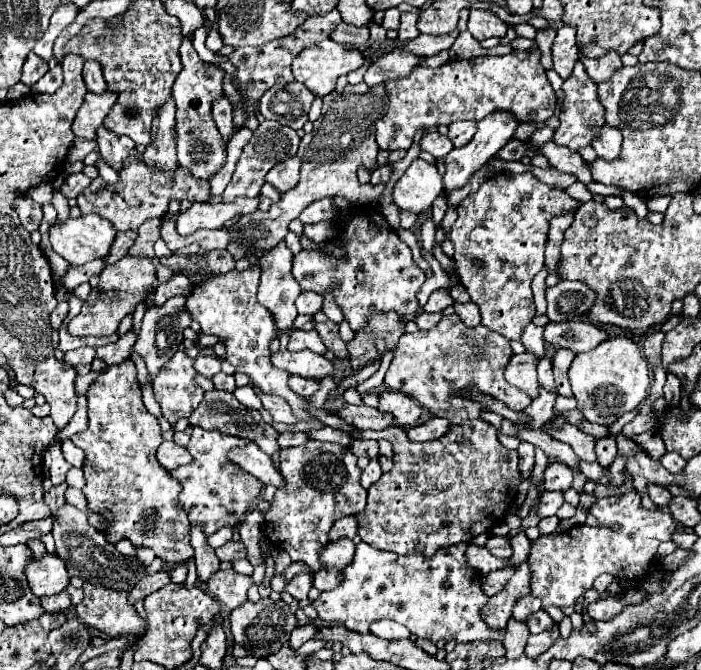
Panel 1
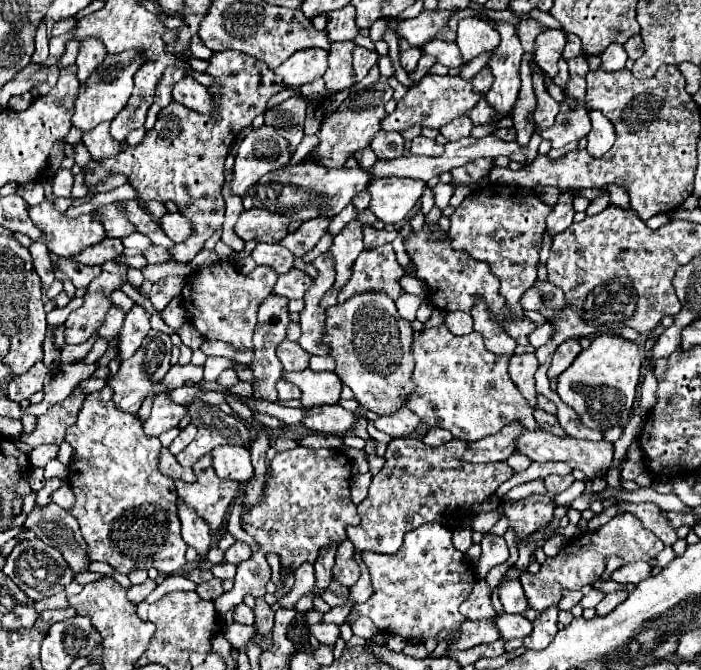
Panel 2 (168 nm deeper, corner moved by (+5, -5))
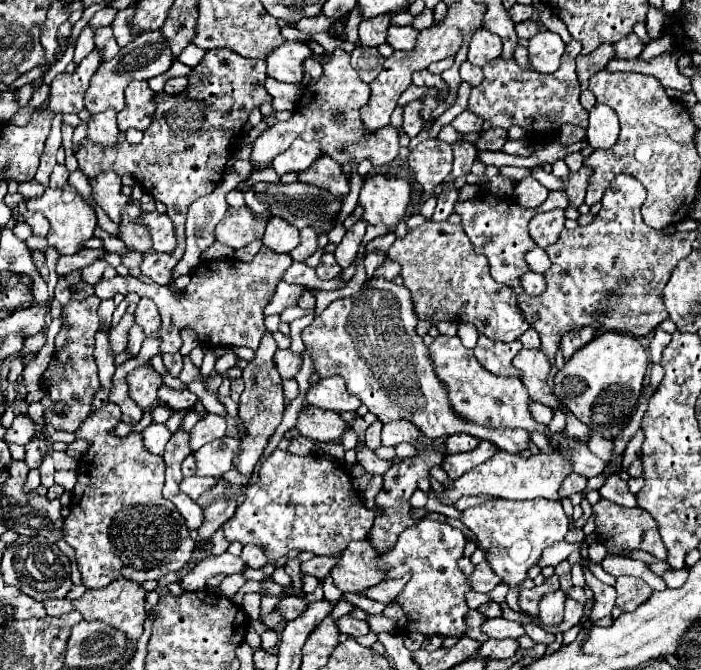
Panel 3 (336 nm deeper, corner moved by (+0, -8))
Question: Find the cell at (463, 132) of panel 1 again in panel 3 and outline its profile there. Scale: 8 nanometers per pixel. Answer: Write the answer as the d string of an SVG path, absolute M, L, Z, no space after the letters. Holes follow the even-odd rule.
M464 111L464 113L460 113L454 121L452 121L452 127L454 129L458 129L462 135L466 135L466 133L480 133L482 131L482 123L484 123L484 119L480 119L480 117L476 117L474 113L470 113L470 111Z

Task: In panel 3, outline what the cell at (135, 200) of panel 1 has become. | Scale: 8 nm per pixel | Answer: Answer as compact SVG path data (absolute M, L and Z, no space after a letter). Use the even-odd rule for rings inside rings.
M212 49L188 73L188 87L184 91L174 95L158 93L154 97L156 111L138 145L118 141L112 147L104 147L90 139L80 141L76 159L86 177L94 177L98 171L114 171L120 177L132 173L144 191L166 205L167 214L174 223L177 245L170 253L151 251L143 255L140 270L154 283L168 285L172 281L172 269L184 255L184 221L188 207L198 197L212 193L222 181L226 161L234 155L234 145L238 149L238 143L242 141L244 123L248 121L250 111L272 101L270 93L264 89L264 81L266 73L262 59L252 61L230 49Z

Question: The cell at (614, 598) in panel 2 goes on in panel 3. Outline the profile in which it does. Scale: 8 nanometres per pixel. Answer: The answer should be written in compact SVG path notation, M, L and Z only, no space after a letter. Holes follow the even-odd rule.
M618 577L614 589L618 593L616 607L620 607L622 611L632 611L640 607L652 595L652 587L636 577Z

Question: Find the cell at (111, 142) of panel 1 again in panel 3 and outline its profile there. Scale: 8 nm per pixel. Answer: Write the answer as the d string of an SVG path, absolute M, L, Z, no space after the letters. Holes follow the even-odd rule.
M108 109L96 113L88 121L88 137L102 145L114 145L118 141L118 125L116 125L116 111Z

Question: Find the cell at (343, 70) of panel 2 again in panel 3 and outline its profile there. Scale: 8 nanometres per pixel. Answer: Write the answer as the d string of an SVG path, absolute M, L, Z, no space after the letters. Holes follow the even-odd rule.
M336 47L334 53L324 53L324 57L328 57L328 61L322 65L324 71L320 79L304 87L306 91L302 93L298 107L294 109L288 121L278 121L274 127L266 129L260 137L256 137L250 159L258 163L270 161L278 153L288 149L288 145L298 137L306 142L319 141L321 152L328 157L334 157L334 161L338 161L340 165L360 163L364 159L370 159L374 167L382 167L392 163L398 157L398 151L400 151L398 133L392 125L386 125L374 133L362 125L360 107L368 103L370 87L360 79L356 69L352 69L350 53Z

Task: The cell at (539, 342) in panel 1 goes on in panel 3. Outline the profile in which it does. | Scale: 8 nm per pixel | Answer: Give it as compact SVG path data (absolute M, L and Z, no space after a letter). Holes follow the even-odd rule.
M426 221L396 239L388 249L388 257L400 263L404 287L412 293L416 315L422 321L430 321L432 325L440 321L472 323L480 335L504 343L516 341L530 327L516 305L514 291L492 279L488 259L474 253L462 225Z

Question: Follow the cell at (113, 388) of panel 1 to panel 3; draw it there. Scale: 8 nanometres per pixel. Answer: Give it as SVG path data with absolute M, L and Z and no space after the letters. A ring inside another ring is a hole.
M106 403L102 409L92 413L76 431L76 437L86 439L92 445L80 463L78 483L72 491L70 515L64 521L64 541L76 551L82 585L94 589L108 585L116 577L130 577L130 581L144 583L148 579L160 579L170 571L180 571L190 561L196 547L178 509L162 497L164 459L144 449L140 433L122 439L110 435L110 429L116 423L120 423L120 409L116 409L112 403Z

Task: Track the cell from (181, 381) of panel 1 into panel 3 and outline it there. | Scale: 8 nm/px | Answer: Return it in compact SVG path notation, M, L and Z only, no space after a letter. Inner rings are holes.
M152 423L142 431L142 439L144 439L144 447L146 451L154 453L154 455L164 455L164 447L170 439L170 431L166 429L164 423Z

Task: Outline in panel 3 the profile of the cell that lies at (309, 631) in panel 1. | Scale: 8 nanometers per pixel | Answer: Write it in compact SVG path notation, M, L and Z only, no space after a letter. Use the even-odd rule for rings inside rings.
M406 573L402 579L388 579L388 581L382 581L380 585L368 589L368 593L364 593L366 597L374 599L374 601L380 601L380 603L392 603L400 591L404 589L404 585L410 581L412 573Z

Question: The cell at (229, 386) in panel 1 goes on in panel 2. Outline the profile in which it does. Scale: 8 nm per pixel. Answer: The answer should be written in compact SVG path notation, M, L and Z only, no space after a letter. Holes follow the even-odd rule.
M195 384L195 386L181 386L181 388L175 388L171 392L171 400L179 402L179 404L185 404L185 402L193 402L193 398L197 398L199 394L203 394L203 388L199 384Z

